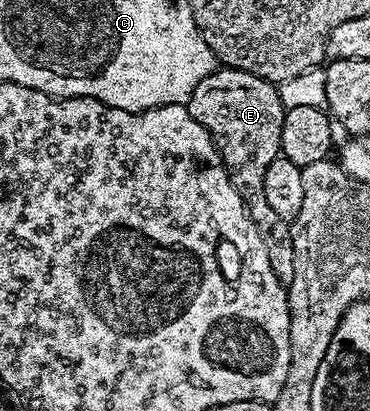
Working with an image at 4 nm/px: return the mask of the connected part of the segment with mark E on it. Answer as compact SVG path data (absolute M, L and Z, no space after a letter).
M216 68L193 88L193 96L185 105L189 116L193 116L193 120L197 120L215 141L233 188L237 188L257 232L261 232L265 252L269 252L269 268L273 268L277 280L290 284L293 280L291 223L281 220L281 216L273 212L265 196L265 168L269 168L281 154L279 145L285 107L278 85L244 70Z

